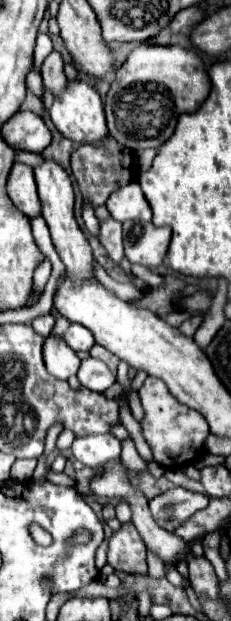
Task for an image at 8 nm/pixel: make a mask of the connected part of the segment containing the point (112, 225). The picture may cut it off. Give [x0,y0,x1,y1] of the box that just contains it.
[98,218,124,264]

